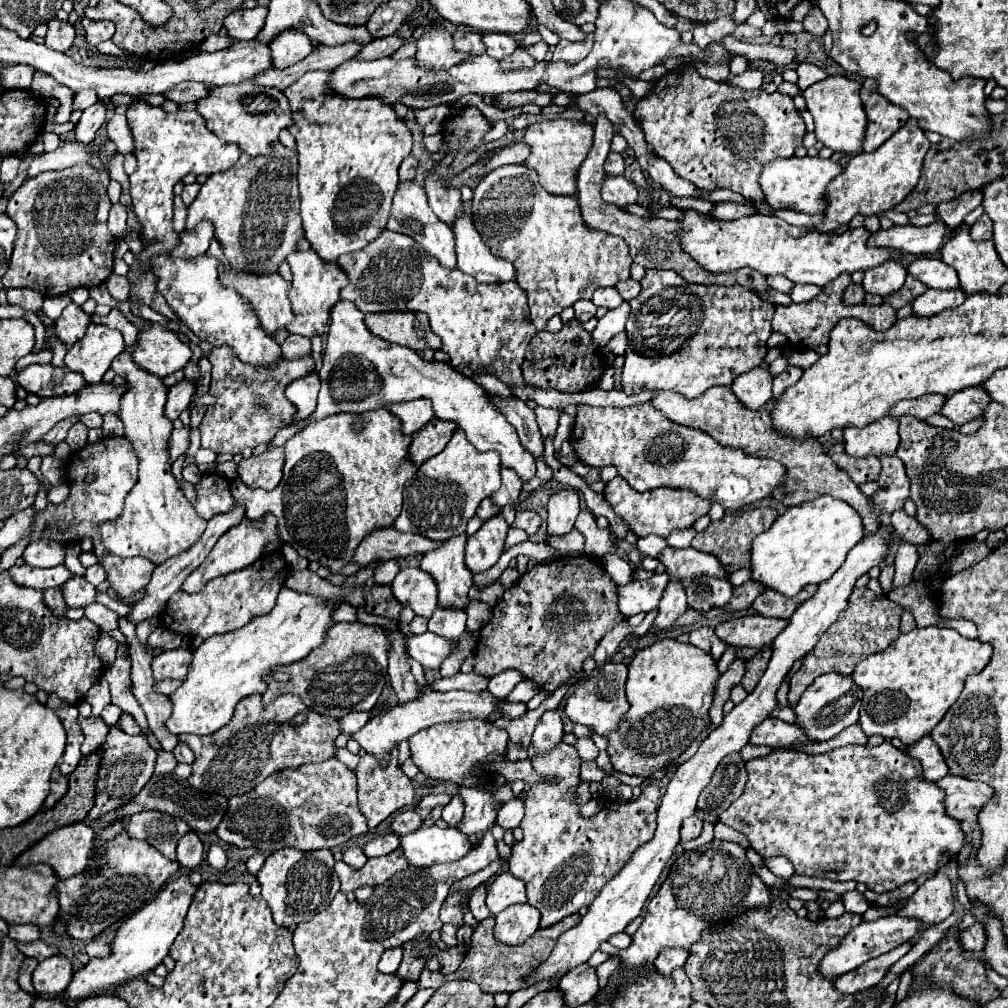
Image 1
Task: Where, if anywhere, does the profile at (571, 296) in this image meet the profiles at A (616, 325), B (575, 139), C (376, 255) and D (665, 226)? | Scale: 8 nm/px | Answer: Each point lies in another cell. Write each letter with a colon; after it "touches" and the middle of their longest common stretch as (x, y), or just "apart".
A: apart
B: touches (540, 183)
C: touches (527, 304)
D: touches (604, 231)

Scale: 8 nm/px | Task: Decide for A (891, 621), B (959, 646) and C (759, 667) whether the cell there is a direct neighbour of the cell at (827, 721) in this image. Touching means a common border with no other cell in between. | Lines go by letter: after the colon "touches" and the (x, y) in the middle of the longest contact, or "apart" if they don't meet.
A: touches (819, 676)
B: touches (862, 696)
C: apart

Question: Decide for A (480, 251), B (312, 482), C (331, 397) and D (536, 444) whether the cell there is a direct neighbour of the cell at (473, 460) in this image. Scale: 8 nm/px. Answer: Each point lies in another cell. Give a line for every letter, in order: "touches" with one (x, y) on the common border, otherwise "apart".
A: apart
B: touches (402, 496)
C: touches (477, 448)
D: apart

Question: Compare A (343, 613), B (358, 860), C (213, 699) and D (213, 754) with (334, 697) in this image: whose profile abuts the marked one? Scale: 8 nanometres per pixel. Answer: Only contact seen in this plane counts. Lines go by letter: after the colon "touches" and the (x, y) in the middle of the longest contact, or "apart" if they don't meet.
A: touches (344, 621)
B: apart
C: touches (296, 661)
D: touches (308, 706)

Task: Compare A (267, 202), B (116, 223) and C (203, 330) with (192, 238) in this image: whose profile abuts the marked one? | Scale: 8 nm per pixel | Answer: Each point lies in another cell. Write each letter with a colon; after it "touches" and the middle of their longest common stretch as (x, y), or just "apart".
A: touches (204, 221)
B: apart
C: touches (191, 258)

